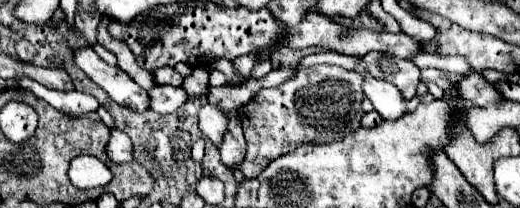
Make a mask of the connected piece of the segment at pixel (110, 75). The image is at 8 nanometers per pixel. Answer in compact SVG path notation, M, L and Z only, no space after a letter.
M90 46L72 52L74 52L74 64L80 70L84 70L86 76L92 78L100 88L104 88L116 104L134 108L136 112L150 110L148 92L140 88L124 70L106 64L102 58L98 58L98 54Z

